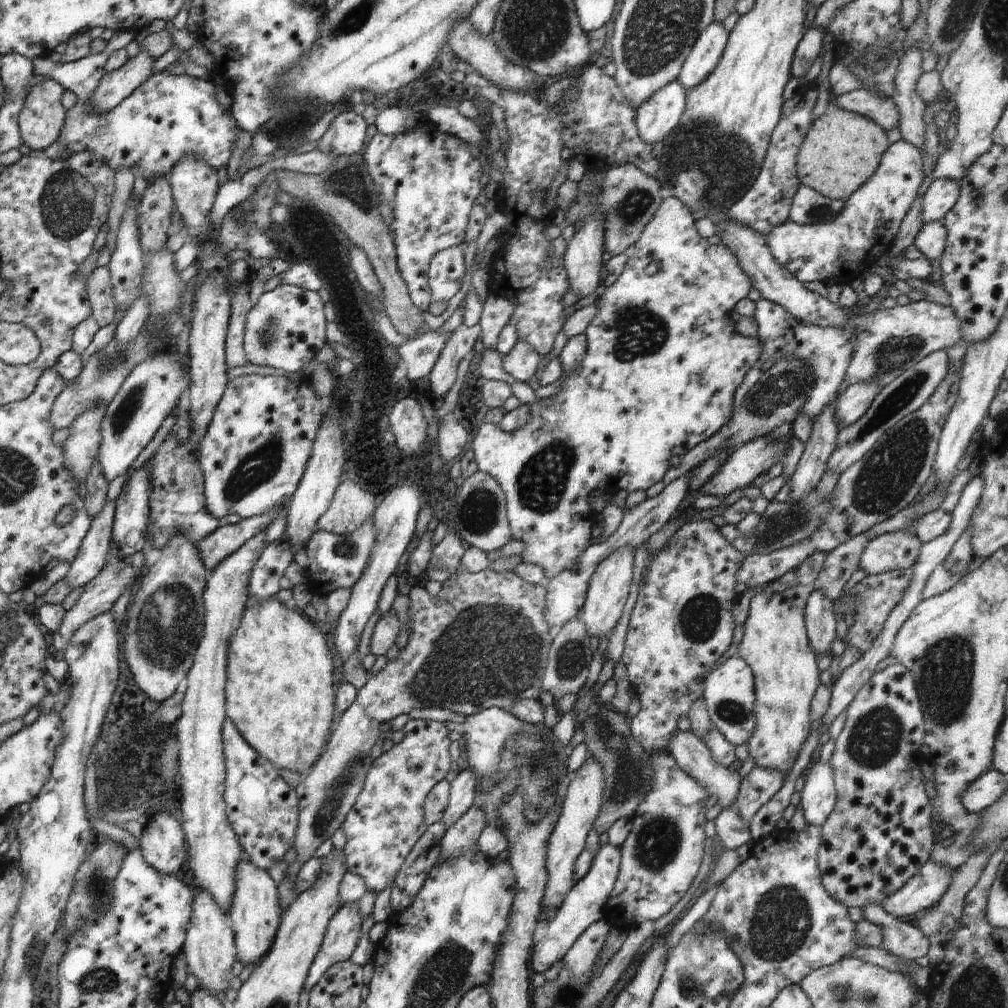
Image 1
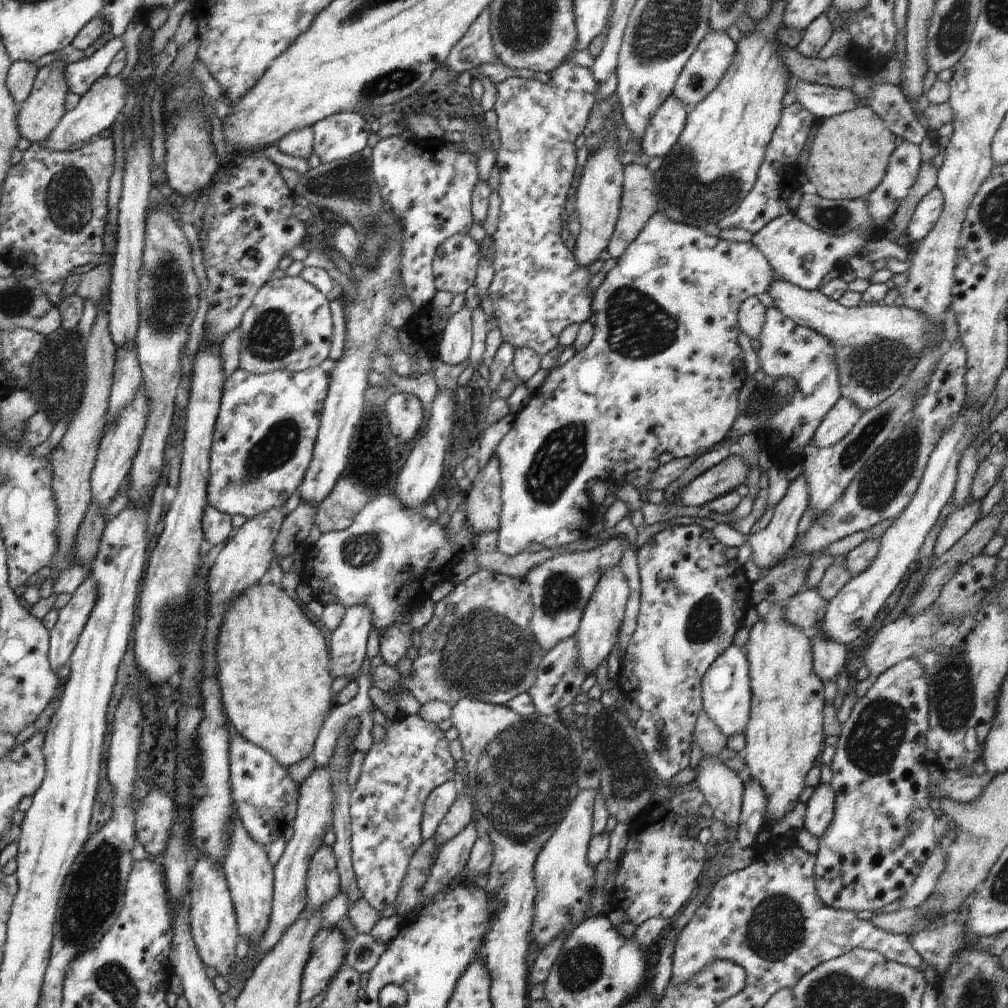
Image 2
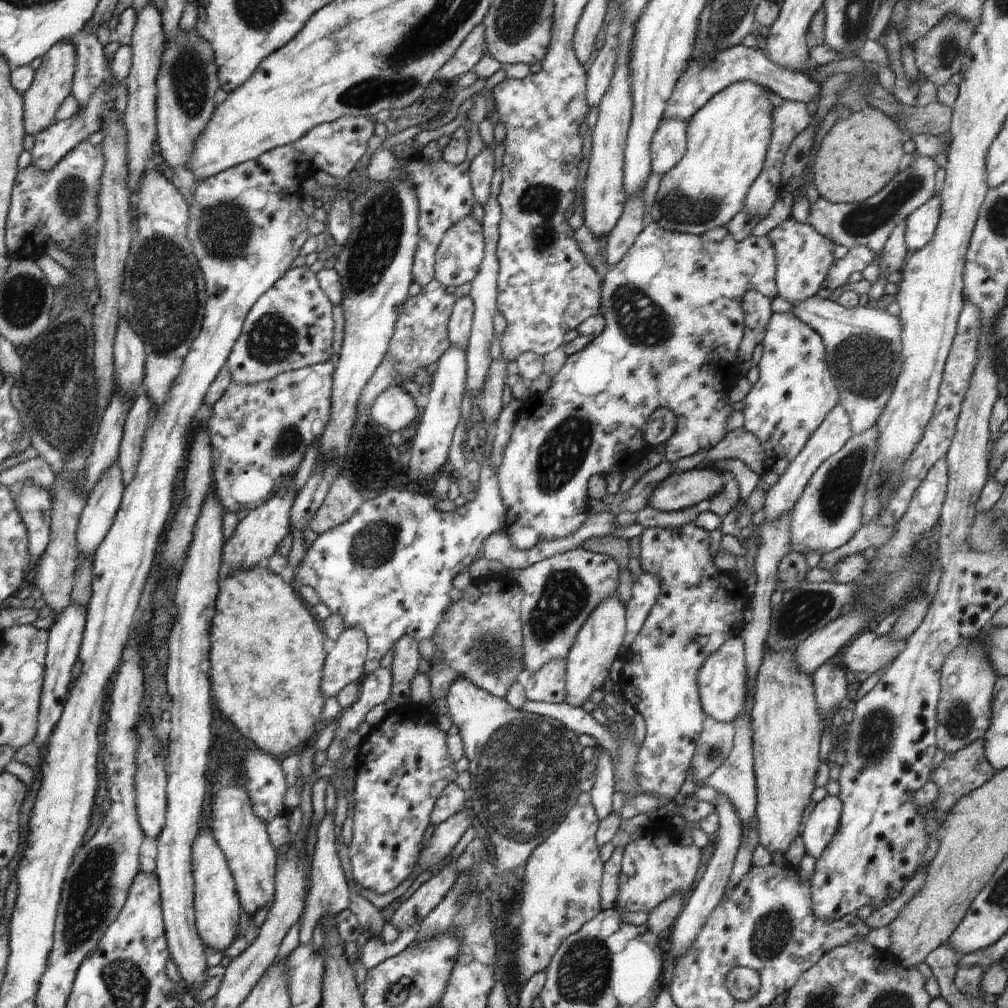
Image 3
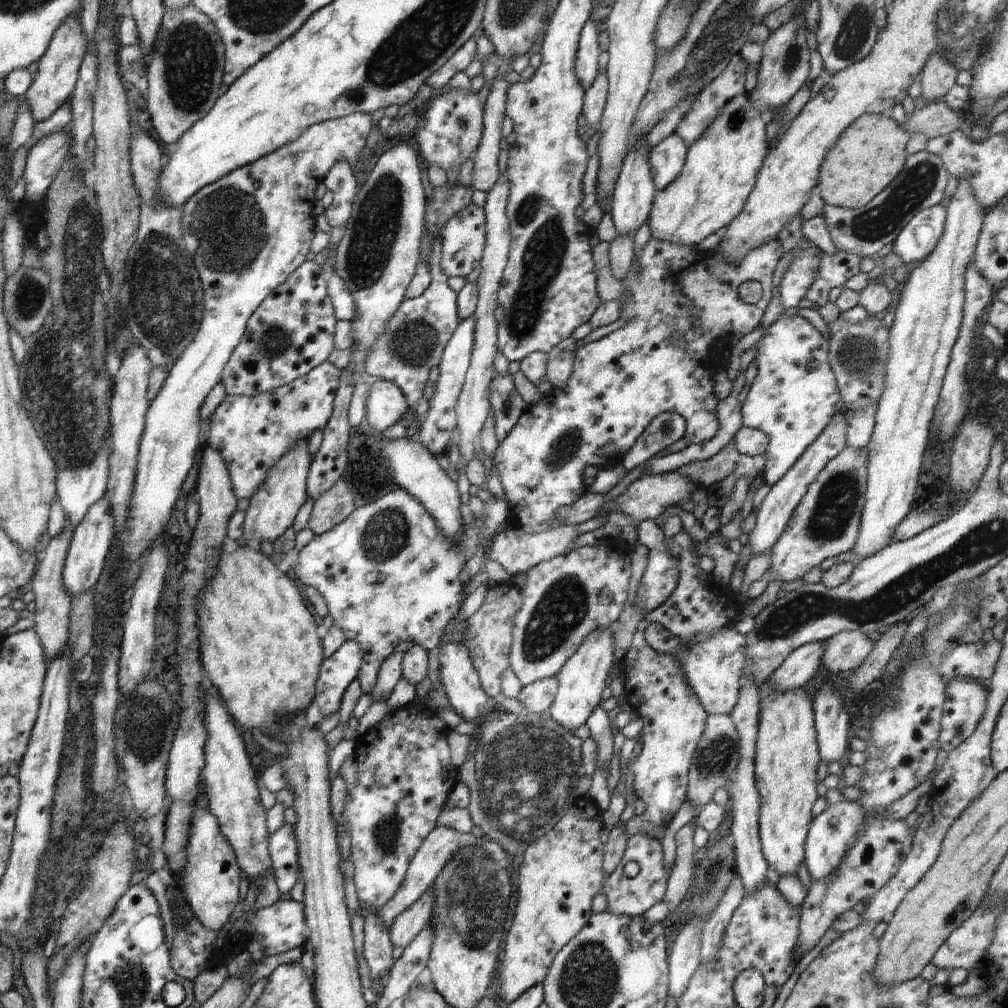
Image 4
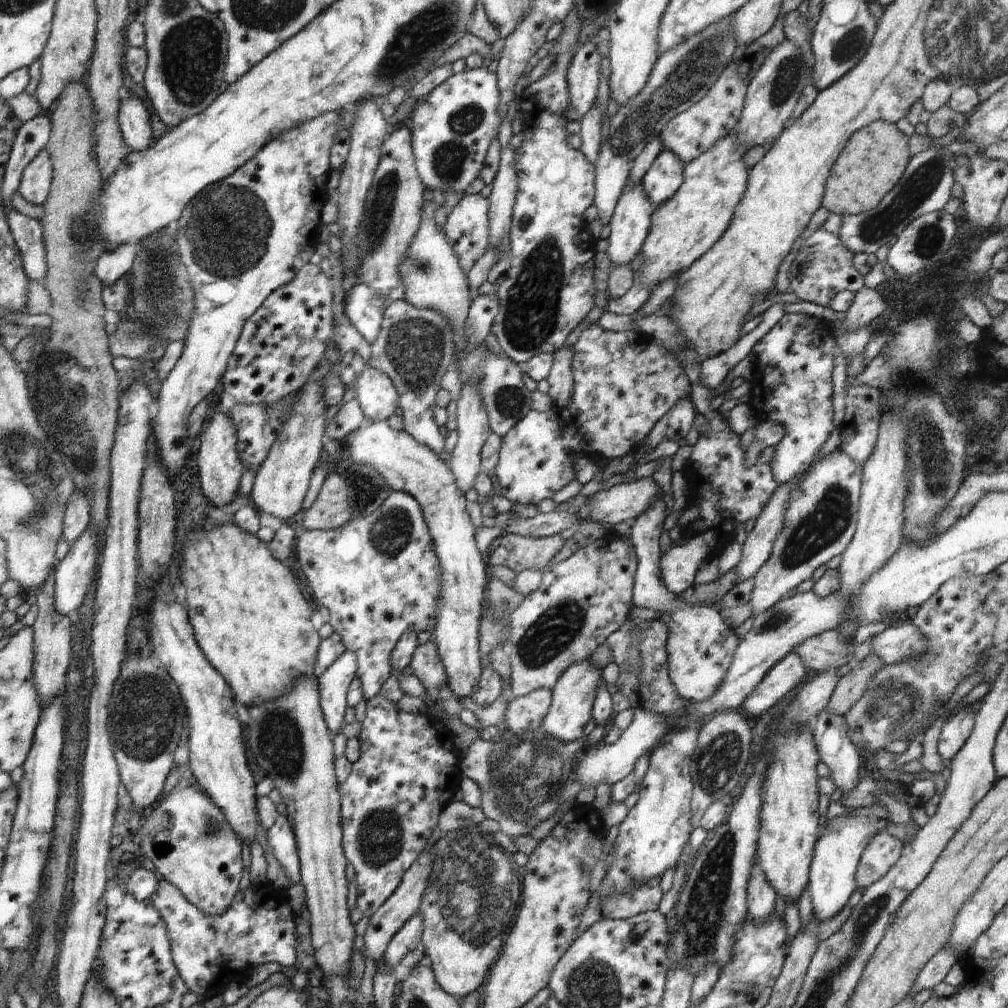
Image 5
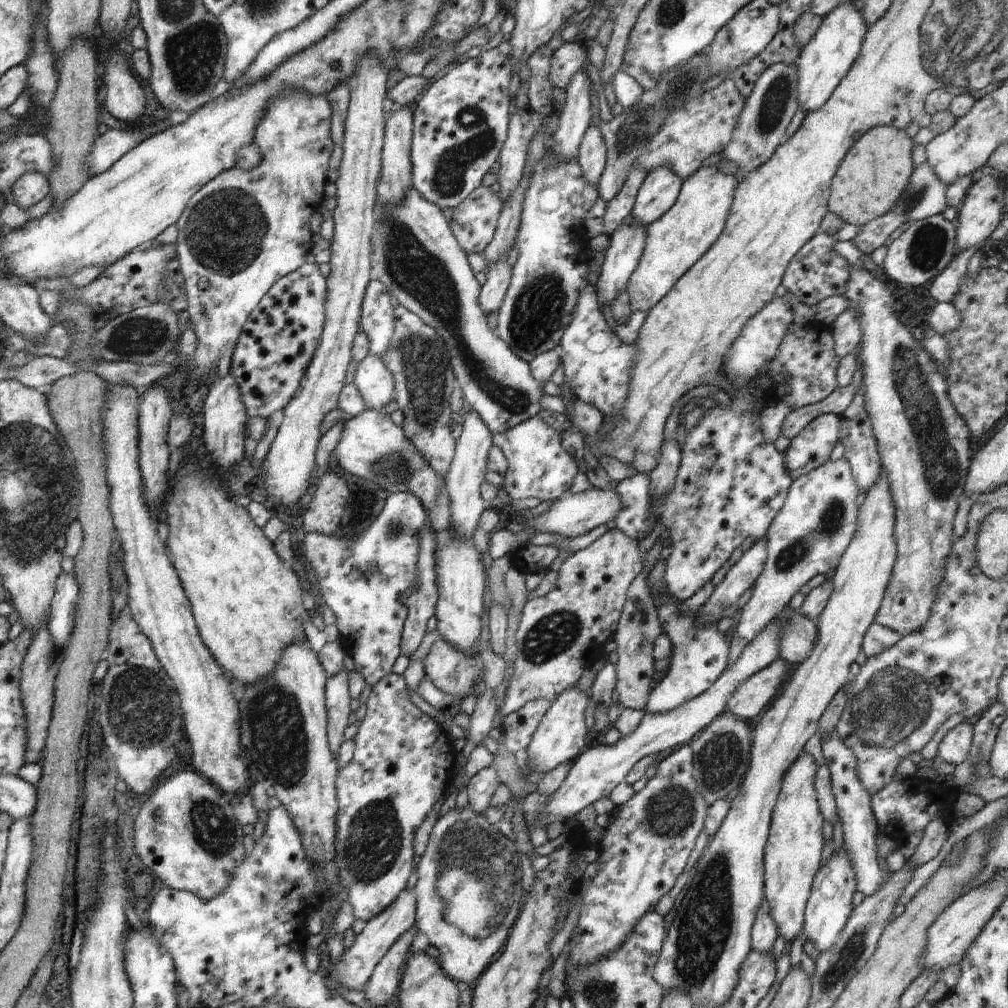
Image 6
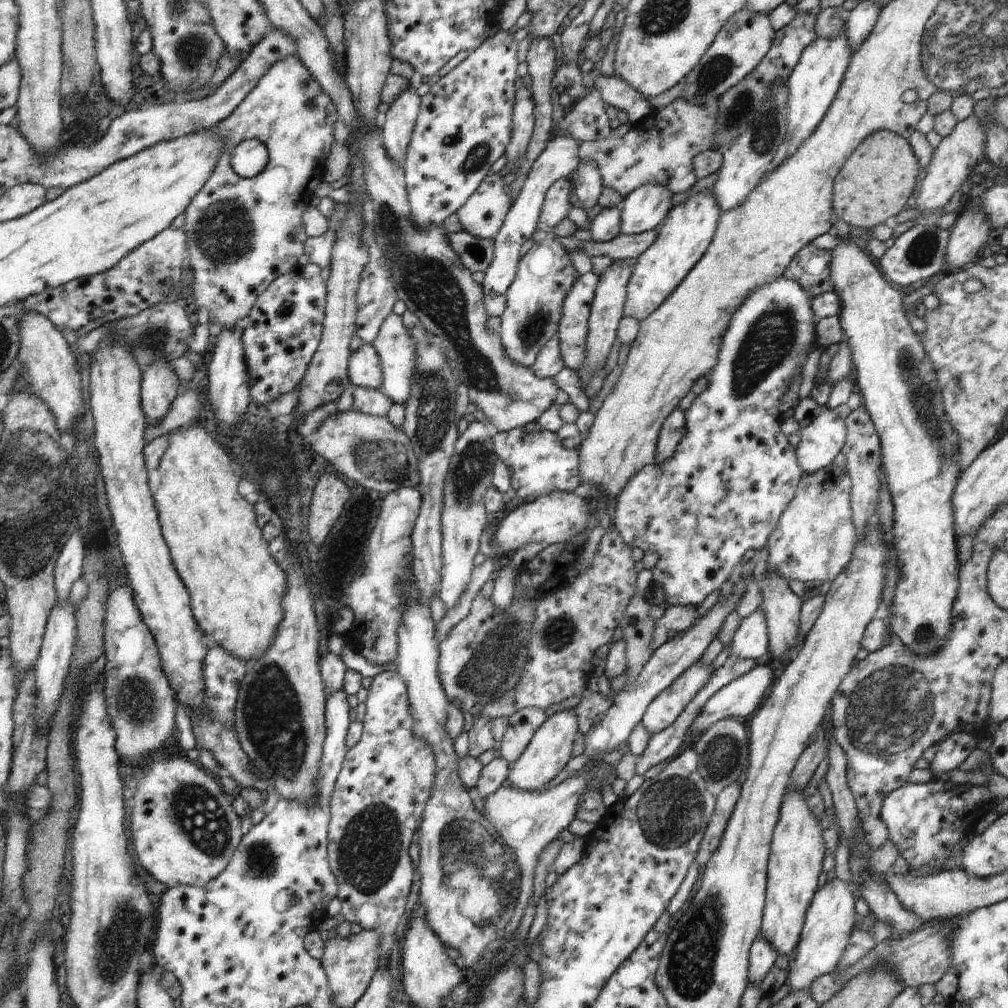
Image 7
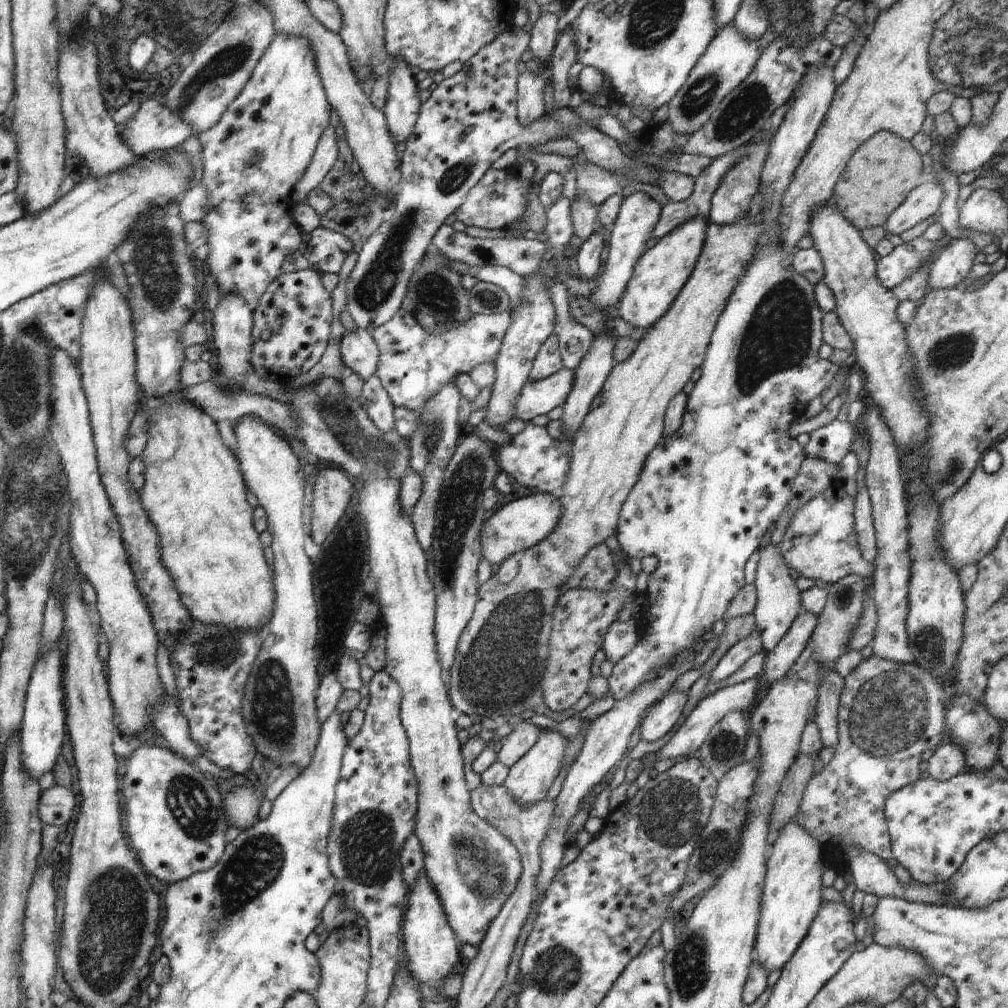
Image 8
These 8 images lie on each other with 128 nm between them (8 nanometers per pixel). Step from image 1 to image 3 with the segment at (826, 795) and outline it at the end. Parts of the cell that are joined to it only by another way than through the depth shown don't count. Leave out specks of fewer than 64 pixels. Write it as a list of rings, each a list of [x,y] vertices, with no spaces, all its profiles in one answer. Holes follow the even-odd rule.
[[[828,795],[816,804],[810,819],[803,826],[802,843],[807,853],[814,861],[825,854],[830,842],[838,833],[843,805],[838,797]]]

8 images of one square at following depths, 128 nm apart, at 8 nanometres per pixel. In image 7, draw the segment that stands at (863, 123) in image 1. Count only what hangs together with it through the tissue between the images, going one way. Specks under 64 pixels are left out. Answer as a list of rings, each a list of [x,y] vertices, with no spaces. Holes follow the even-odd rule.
[[[882,130],[870,134],[861,146],[858,146],[854,153],[844,164],[833,185],[833,215],[847,228],[874,228],[880,224],[884,225],[902,210],[910,200],[914,188],[920,184],[918,175],[922,165],[918,163],[916,156],[912,153],[906,139],[894,132]]]

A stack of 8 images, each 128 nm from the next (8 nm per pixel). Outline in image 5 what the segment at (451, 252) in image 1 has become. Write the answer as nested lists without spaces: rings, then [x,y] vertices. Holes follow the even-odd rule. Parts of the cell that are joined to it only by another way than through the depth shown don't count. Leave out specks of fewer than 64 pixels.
[[[480,194],[464,197],[448,216],[448,222],[443,232],[448,238],[448,244],[454,248],[458,256],[460,268],[467,272],[484,256],[488,246],[488,216],[490,202]]]

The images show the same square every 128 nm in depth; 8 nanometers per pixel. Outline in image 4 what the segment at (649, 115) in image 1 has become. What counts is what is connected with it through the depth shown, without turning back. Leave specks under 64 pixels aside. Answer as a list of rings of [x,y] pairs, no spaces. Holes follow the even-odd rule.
[[[675,132],[649,152],[650,177],[657,191],[665,190],[680,177],[686,158],[687,147]]]

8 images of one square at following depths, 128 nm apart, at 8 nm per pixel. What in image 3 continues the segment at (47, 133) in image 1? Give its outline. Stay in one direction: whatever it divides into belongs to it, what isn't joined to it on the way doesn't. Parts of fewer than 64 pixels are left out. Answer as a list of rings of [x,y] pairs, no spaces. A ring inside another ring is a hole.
[[[72,40],[58,42],[42,58],[41,66],[35,70],[32,86],[22,95],[24,105],[25,134],[40,134],[56,122],[56,110],[71,96],[73,77],[76,71],[77,51]]]

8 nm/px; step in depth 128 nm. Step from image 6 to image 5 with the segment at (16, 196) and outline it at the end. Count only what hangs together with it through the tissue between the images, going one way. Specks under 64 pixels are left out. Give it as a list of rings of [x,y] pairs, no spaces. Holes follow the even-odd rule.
[[[42,150],[24,169],[17,191],[26,202],[42,206],[48,198],[52,177],[50,154],[48,150]]]

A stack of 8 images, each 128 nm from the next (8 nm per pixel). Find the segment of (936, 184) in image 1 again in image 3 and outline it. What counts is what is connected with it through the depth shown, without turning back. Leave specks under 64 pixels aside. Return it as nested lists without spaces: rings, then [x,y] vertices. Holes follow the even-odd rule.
[[[934,196],[905,221],[905,244],[910,253],[924,249],[934,237],[941,216],[941,198]]]

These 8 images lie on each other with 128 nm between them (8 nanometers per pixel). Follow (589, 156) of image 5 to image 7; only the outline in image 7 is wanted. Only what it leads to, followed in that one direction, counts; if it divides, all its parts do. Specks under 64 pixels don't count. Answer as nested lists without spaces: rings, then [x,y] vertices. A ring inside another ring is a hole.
[[[583,161],[577,167],[574,180],[576,184],[573,191],[582,210],[588,213],[597,205],[603,190],[599,171],[593,163]]]

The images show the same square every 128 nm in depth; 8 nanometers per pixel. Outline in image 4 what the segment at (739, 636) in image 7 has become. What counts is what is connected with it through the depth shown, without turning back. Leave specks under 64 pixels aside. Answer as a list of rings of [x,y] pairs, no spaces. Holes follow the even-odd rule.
[[[846,446],[808,486],[782,537],[770,552],[769,570],[781,586],[802,579],[815,566],[854,547],[867,488],[867,455],[867,448],[856,451]]]

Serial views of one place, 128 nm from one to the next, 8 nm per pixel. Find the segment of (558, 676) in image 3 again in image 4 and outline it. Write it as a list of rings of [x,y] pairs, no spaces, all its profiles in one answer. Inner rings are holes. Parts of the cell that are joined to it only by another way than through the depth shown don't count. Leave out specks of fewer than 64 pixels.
[[[555,677],[546,678],[524,687],[516,699],[524,706],[526,712],[546,711],[554,701],[558,686]]]

